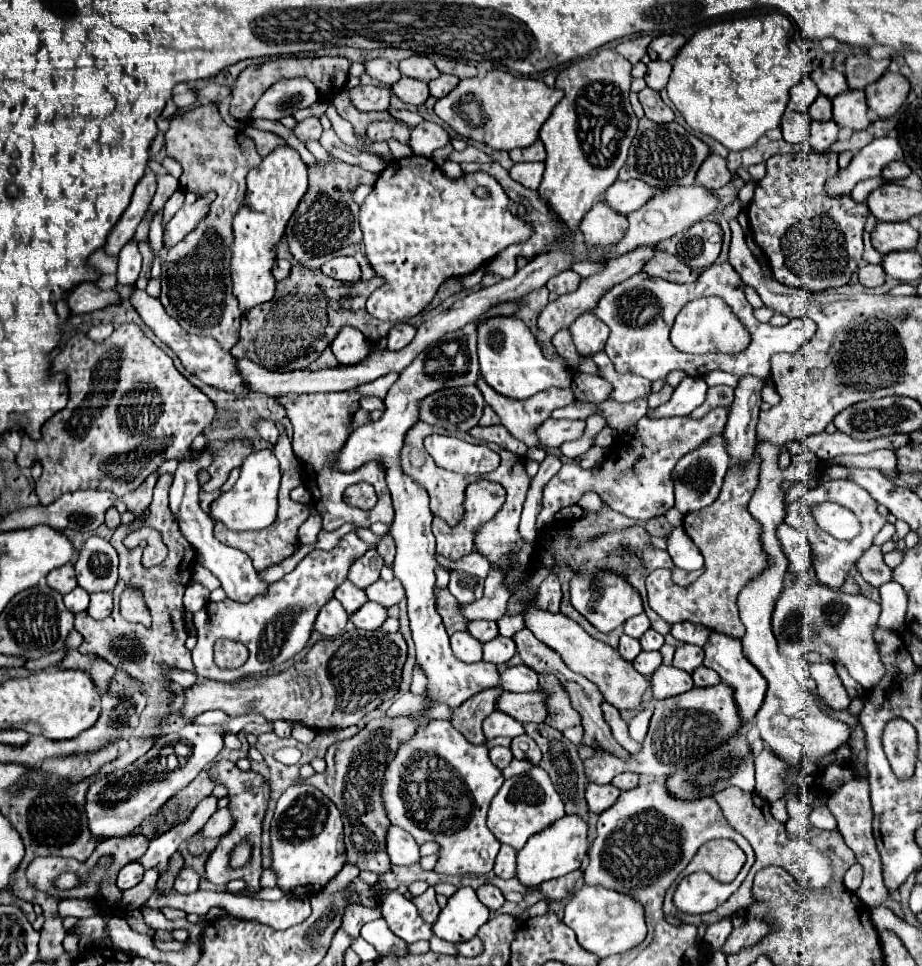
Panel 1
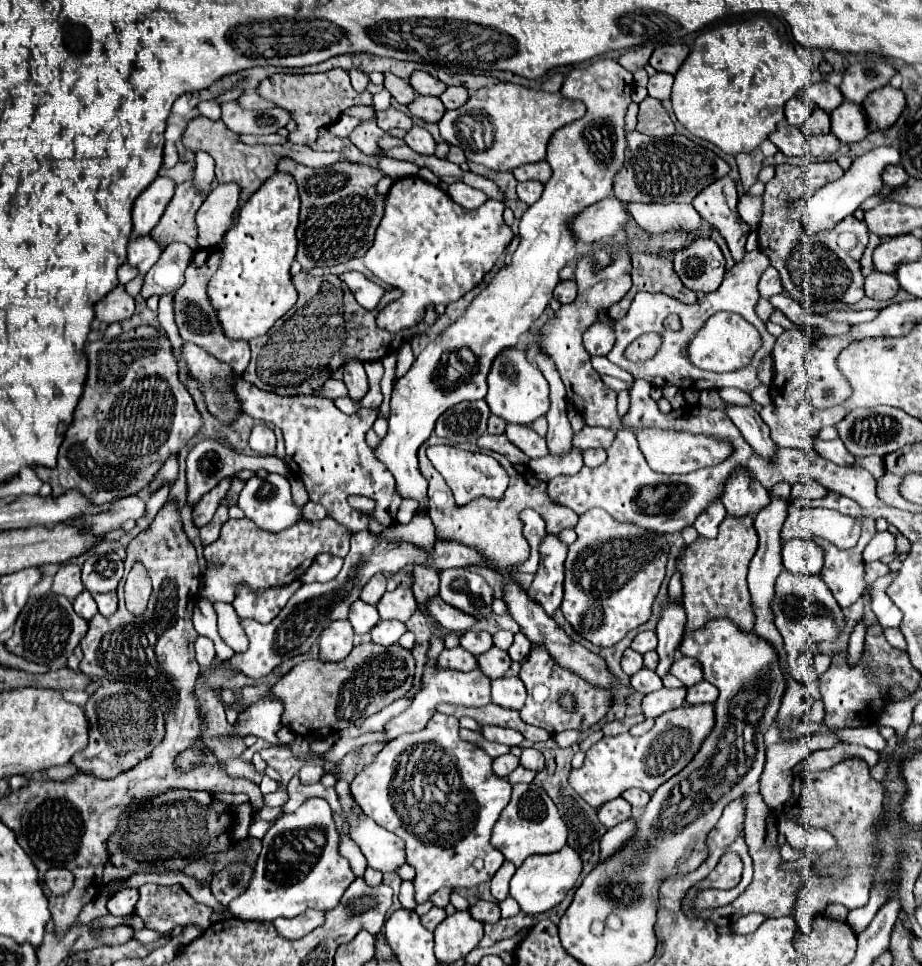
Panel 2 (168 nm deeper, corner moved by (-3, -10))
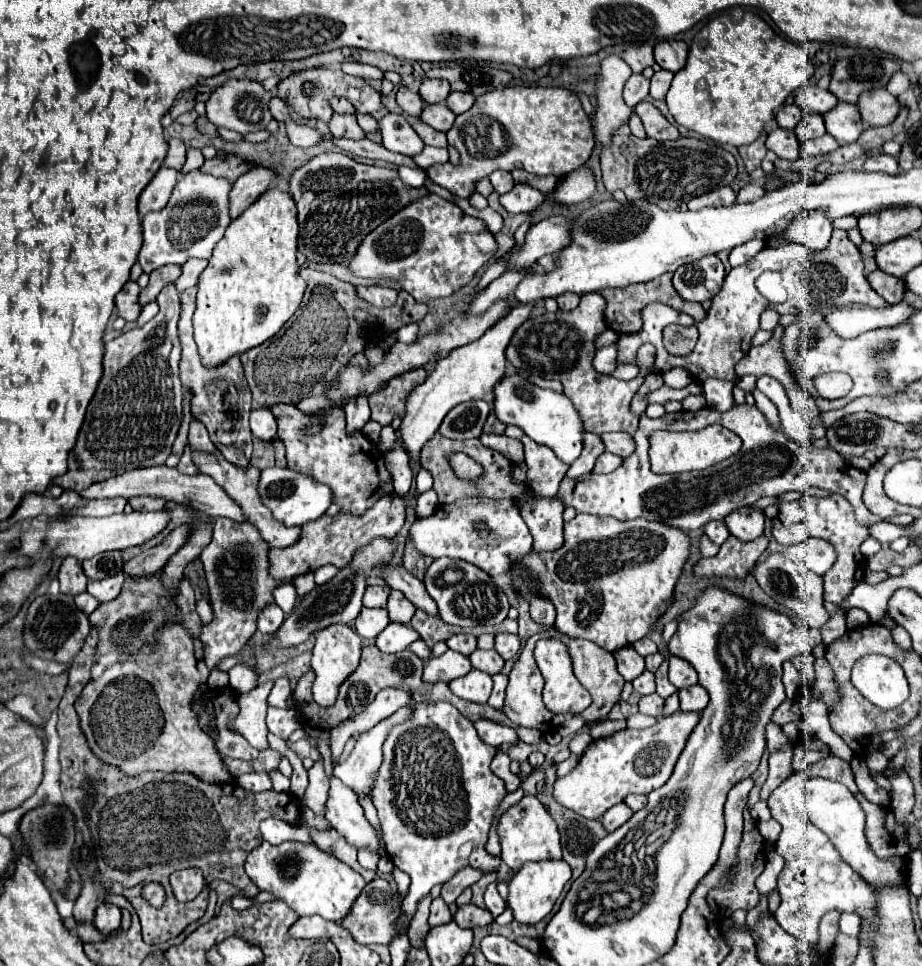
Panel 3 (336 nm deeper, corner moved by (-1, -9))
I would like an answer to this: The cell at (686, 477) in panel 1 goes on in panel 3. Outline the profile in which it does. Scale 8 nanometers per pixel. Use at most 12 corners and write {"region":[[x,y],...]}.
{"region":[[720,520],[704,524],[706,534],[720,546],[730,536]]}

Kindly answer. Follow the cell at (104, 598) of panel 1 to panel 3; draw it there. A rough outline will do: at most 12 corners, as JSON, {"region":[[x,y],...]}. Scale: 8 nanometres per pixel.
{"region":[[124,574],[88,582],[88,594],[100,604],[120,594]]}

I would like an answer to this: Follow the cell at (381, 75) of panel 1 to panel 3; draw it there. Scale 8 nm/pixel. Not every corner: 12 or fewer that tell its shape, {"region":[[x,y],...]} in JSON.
{"region":[[400,86],[396,102],[406,114],[420,116],[420,94]]}

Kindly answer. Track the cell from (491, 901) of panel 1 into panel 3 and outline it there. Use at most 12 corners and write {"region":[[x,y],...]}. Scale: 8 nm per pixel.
{"region":[[468,904],[454,920],[462,928],[490,926],[490,910]]}

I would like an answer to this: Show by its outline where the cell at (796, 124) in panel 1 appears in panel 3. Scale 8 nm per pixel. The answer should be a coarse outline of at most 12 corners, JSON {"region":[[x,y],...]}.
{"region":[[774,128],[766,148],[776,156],[794,160],[800,142],[794,130]]}

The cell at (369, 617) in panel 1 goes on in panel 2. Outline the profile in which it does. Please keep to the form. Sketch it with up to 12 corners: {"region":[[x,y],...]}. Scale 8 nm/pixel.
{"region":[[380,621],[372,641],[390,647],[408,629],[398,621]]}

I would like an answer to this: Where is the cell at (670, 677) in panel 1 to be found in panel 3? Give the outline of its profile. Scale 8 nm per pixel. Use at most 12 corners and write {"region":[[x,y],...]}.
{"region":[[658,694],[642,696],[638,708],[642,714],[660,716],[664,698]]}

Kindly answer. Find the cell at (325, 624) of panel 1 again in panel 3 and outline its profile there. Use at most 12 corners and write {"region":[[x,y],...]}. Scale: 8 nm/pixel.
{"region":[[346,624],[316,634],[312,692],[334,704],[358,666],[360,636]]}

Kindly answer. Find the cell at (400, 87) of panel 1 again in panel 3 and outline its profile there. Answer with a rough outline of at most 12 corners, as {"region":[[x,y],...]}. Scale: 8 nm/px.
{"region":[[444,104],[424,106],[420,120],[450,130],[456,114]]}

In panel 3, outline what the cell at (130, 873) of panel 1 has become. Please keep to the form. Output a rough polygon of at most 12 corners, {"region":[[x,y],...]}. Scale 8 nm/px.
{"region":[[100,904],[94,926],[102,934],[120,928],[122,910]]}

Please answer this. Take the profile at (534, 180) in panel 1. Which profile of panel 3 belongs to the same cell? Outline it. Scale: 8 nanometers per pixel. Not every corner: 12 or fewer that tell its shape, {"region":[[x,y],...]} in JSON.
{"region":[[516,184],[500,196],[512,214],[532,212],[544,200],[540,190]]}

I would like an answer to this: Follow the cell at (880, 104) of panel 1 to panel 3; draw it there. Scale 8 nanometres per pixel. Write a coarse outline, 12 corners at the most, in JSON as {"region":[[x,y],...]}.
{"region":[[886,88],[860,94],[858,108],[870,126],[886,126],[900,112]]}

